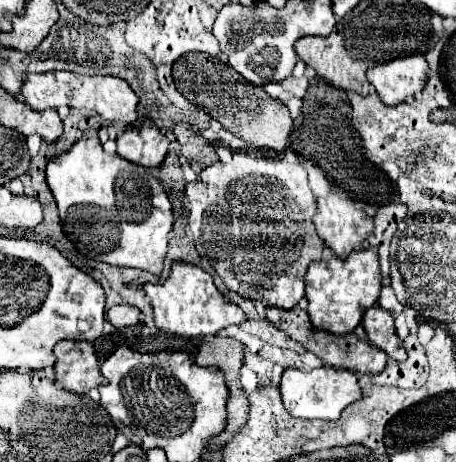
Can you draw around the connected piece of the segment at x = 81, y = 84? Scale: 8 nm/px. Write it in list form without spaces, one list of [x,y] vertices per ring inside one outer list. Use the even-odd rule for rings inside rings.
[[[48,71],[48,73],[36,73],[36,75],[26,75],[24,77],[24,85],[20,89],[20,93],[24,95],[26,103],[34,109],[34,111],[44,111],[48,107],[60,107],[60,105],[68,105],[68,107],[86,107],[86,109],[94,109],[96,113],[100,113],[104,119],[114,121],[114,123],[134,123],[136,121],[136,105],[138,105],[138,97],[136,93],[130,89],[128,83],[124,83],[120,77],[110,77],[110,75],[78,75],[78,73],[70,73],[70,71]]]

